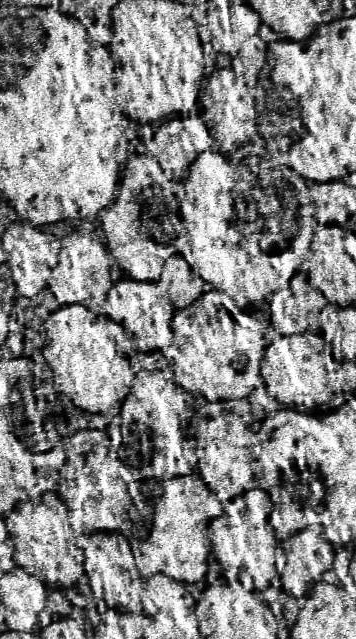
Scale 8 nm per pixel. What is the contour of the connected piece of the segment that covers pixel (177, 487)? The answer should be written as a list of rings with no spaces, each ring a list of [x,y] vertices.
[[[196,474],[178,476],[172,480],[148,480],[132,498],[132,504],[128,506],[128,512],[124,514],[124,520],[120,522],[120,528],[116,532],[124,536],[130,544],[130,550],[142,576],[150,578],[154,574],[164,574],[180,582],[198,582],[208,568],[206,560],[210,554],[210,544],[206,540],[206,528],[210,524],[210,518],[216,518],[218,514],[220,502],[216,500],[216,496],[212,496],[212,492],[208,492],[206,484]]]

